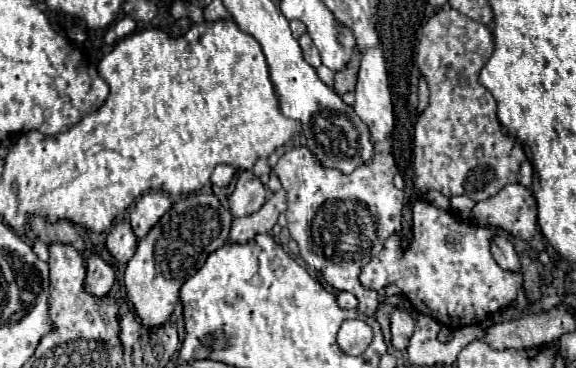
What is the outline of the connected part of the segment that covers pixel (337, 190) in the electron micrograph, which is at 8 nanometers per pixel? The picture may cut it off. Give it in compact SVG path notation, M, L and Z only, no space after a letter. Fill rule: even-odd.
M295 147L277 161L273 173L279 177L287 193L287 227L291 237L297 241L301 249L301 257L305 259L308 270L321 271L323 279L337 291L351 291L359 299L357 309L363 311L365 315L375 315L379 305L379 295L377 291L365 289L359 283L359 271L365 263L369 263L371 257L375 257L381 251L383 239L387 239L395 231L401 231L403 191L399 191L393 185L393 177L397 173L393 155L375 153L369 163L363 163L353 173L345 175L339 169L323 167L321 161L307 147Z

